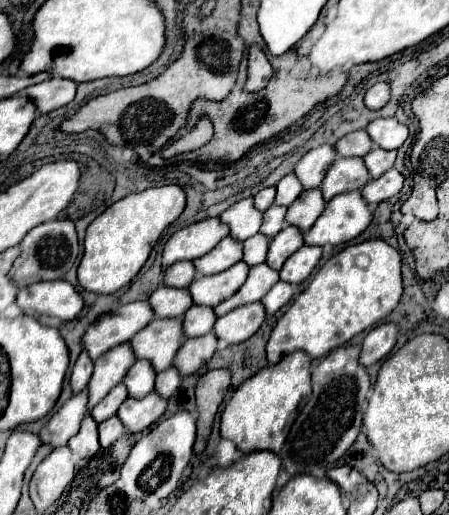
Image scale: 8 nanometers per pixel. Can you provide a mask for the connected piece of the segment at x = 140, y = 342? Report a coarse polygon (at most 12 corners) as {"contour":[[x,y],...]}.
{"contour":[[155,318],[129,344],[155,372],[183,344],[181,318]]}

